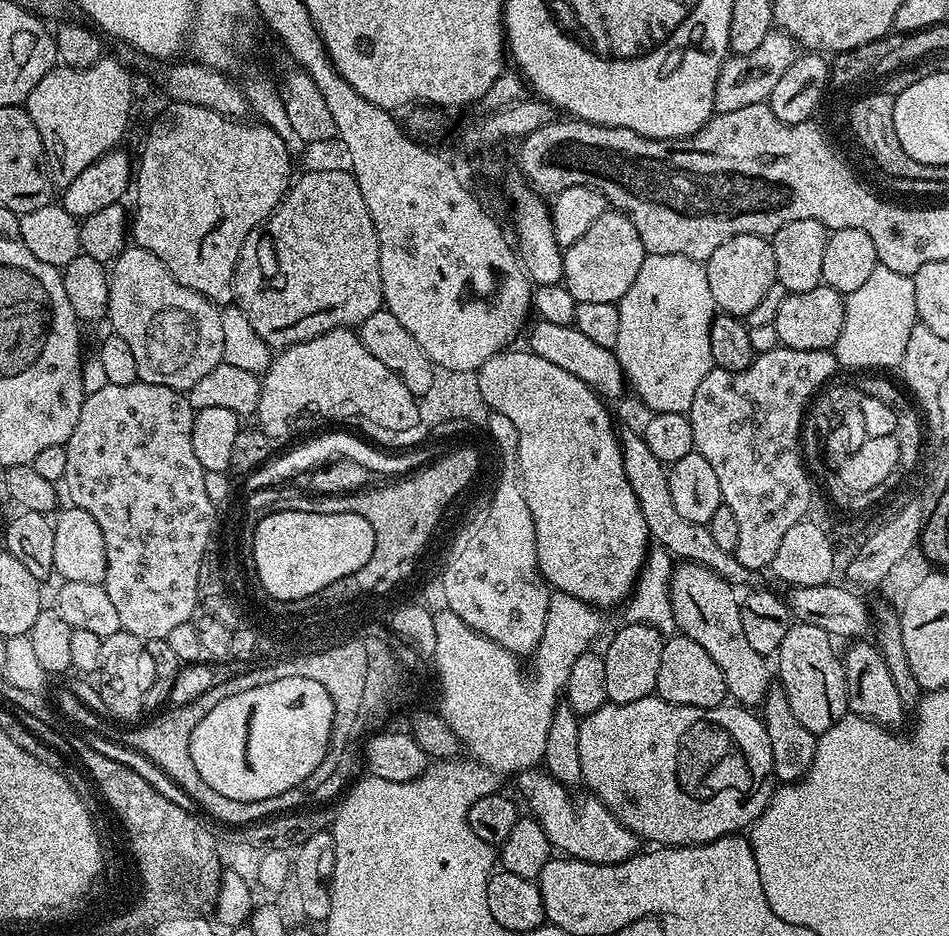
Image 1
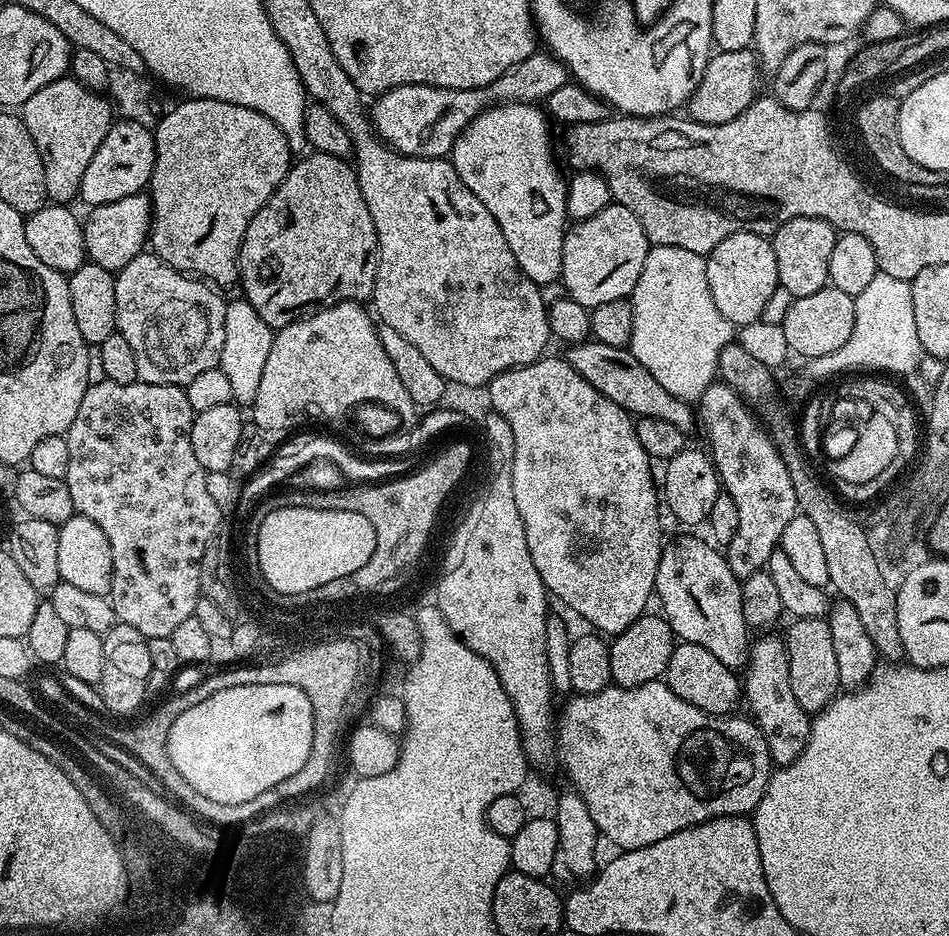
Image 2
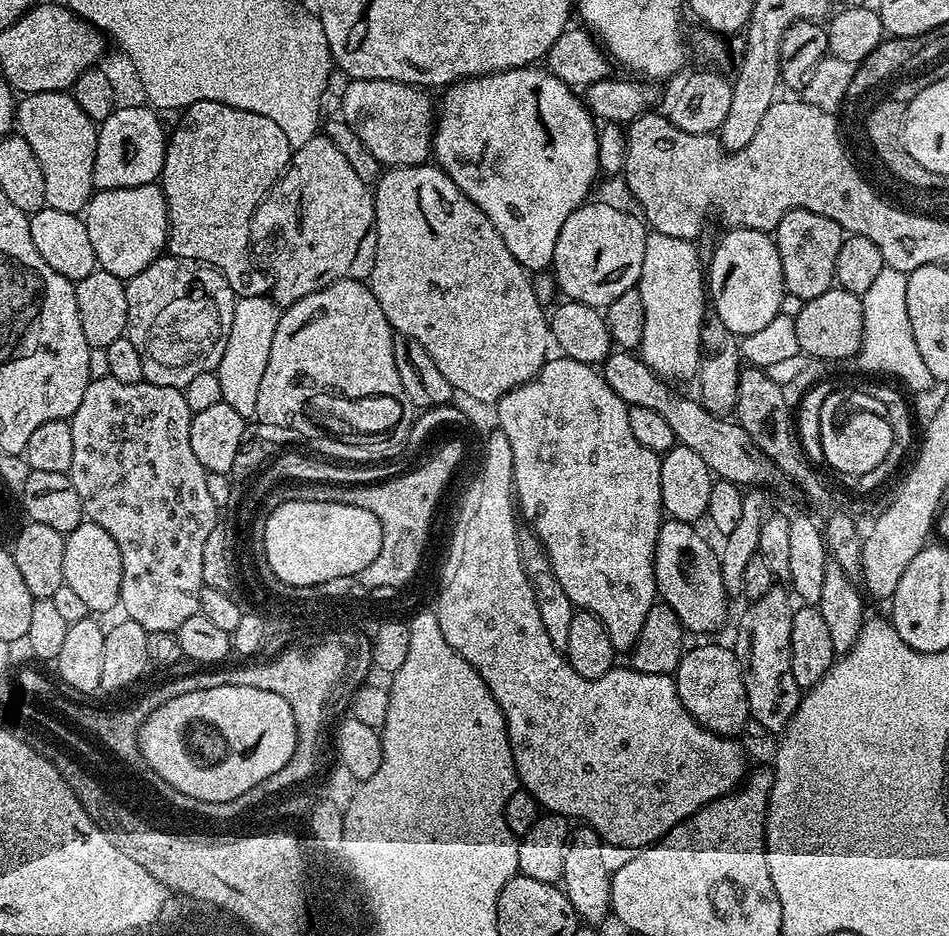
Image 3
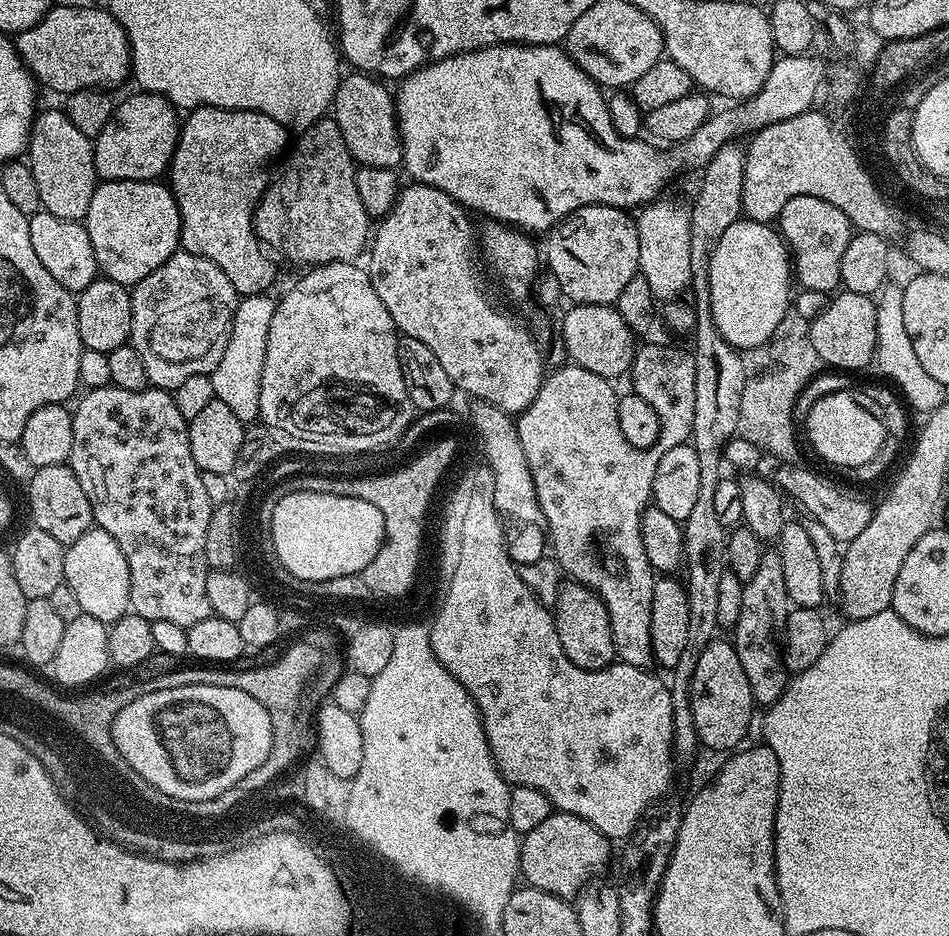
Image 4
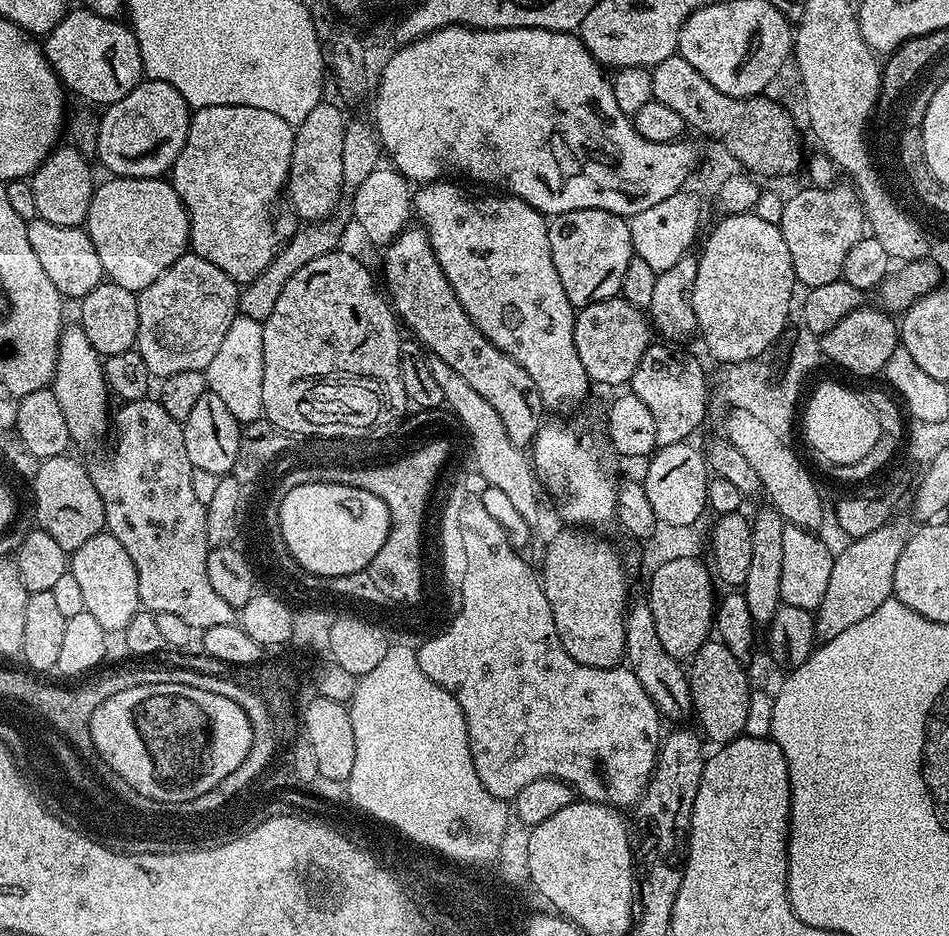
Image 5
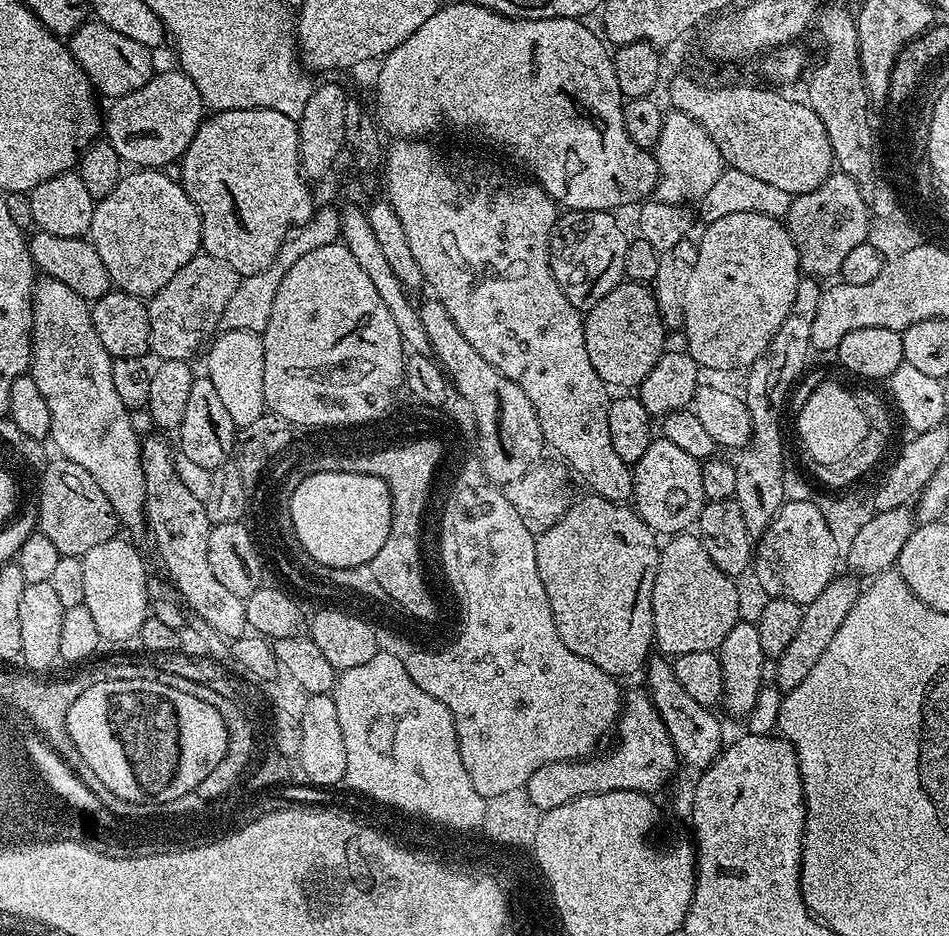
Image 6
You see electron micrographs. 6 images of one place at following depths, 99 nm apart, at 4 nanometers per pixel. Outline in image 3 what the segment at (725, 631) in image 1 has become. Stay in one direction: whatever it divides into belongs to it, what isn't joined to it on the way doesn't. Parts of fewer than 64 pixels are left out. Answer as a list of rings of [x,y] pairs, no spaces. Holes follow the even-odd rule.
[[[664,518],[654,546],[654,574],[659,599],[678,614],[678,622],[689,633],[716,632],[728,616],[729,585],[722,578],[720,558],[715,547],[704,541],[696,524]]]

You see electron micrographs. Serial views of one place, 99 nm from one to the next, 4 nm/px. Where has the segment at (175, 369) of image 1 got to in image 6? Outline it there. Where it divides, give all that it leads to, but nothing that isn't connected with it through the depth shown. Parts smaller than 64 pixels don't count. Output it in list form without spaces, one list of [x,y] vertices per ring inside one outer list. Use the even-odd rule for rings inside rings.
[[[207,254],[186,262],[186,266],[182,266],[182,270],[178,270],[178,274],[147,301],[151,351],[157,352],[160,360],[191,361],[200,343],[217,331],[222,310],[226,310],[226,302],[230,302],[234,290],[238,290],[241,279],[234,269],[226,266],[226,262]]]

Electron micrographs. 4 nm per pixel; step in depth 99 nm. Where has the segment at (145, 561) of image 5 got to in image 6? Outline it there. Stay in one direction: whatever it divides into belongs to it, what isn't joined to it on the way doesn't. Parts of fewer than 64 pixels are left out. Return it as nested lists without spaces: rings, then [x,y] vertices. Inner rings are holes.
[[[151,436],[140,446],[142,474],[146,478],[144,519],[147,535],[152,535],[156,543],[156,556],[168,571],[169,582],[176,587],[175,595],[196,611],[195,619],[206,622],[206,626],[210,626],[225,641],[236,640],[249,631],[246,606],[244,597],[230,594],[230,590],[218,582],[214,570],[210,570],[208,539],[214,525],[210,518],[206,518],[204,501],[194,498],[194,494],[190,494],[178,478],[173,445],[171,448],[162,437]]]

